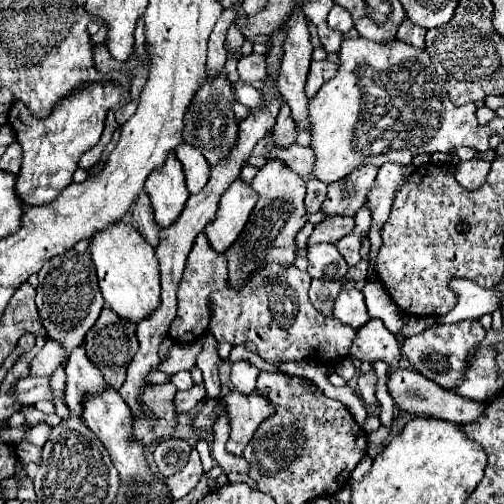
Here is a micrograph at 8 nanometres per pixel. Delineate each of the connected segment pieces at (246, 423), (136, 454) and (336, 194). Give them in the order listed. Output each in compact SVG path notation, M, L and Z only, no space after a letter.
M229 391L221 399L221 405L225 407L229 423L231 423L227 453L243 455L243 449L251 441L259 423L263 423L267 417L271 417L273 407L259 393L243 395L237 391Z
M107 387L105 393L97 395L97 397L89 397L83 405L83 419L85 419L85 425L99 437L99 441L105 445L115 469L119 471L121 475L121 481L129 483L133 479L145 479L147 483L151 483L153 487L157 487L165 497L169 497L169 491L157 481L157 477L151 473L151 469L147 467L147 461L145 461L145 449L143 445L139 445L137 441L131 441L131 419L133 419L133 413L131 409L127 407L127 403L121 399L121 395Z
M363 165L355 173L347 175L339 183L331 183L327 189L327 199L321 207L325 215L349 215L353 217L365 203L367 189L375 183L375 165Z

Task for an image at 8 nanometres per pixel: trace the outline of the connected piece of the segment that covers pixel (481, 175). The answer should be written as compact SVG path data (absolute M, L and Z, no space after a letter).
M469 159L457 163L455 169L455 179L465 187L465 189L479 189L485 183L485 177L489 173L491 161L485 159Z

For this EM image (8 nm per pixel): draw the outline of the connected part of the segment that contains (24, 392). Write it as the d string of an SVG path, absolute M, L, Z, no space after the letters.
M25 377L15 385L13 395L23 405L33 405L37 401L55 401L53 389L49 385L49 377Z

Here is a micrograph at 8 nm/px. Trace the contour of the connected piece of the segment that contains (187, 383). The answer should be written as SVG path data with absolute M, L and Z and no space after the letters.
M179 371L179 373L175 373L175 375L171 377L171 383L173 383L177 389L181 389L181 391L193 387L193 379L191 379L191 373L189 373L189 371Z

